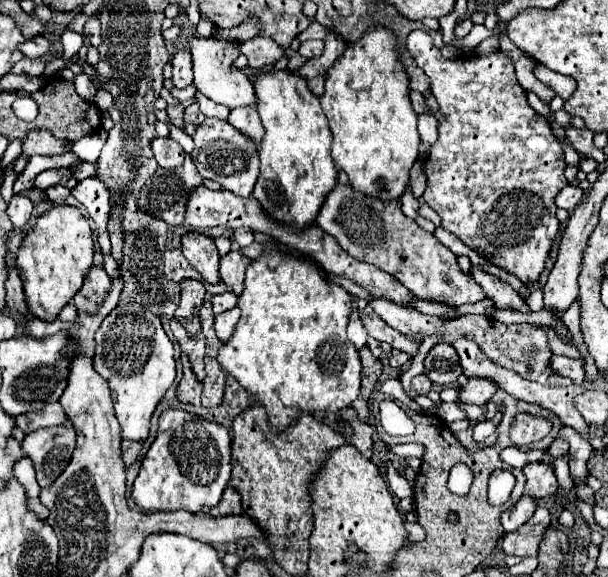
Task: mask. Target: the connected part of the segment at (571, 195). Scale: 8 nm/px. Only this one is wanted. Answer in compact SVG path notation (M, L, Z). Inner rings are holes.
M566 185L558 195L556 195L556 205L562 207L562 209L568 209L568 211L574 211L574 207L580 203L584 191L580 187L574 187L574 185Z

